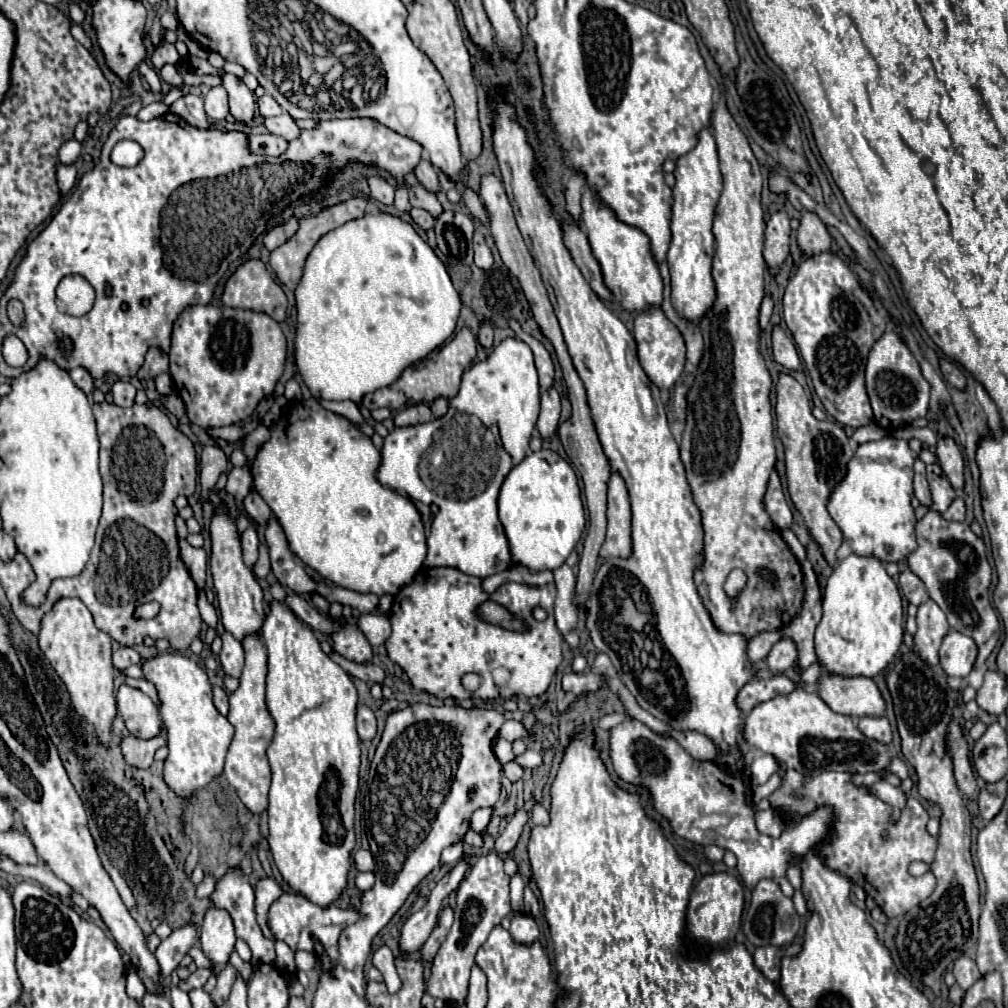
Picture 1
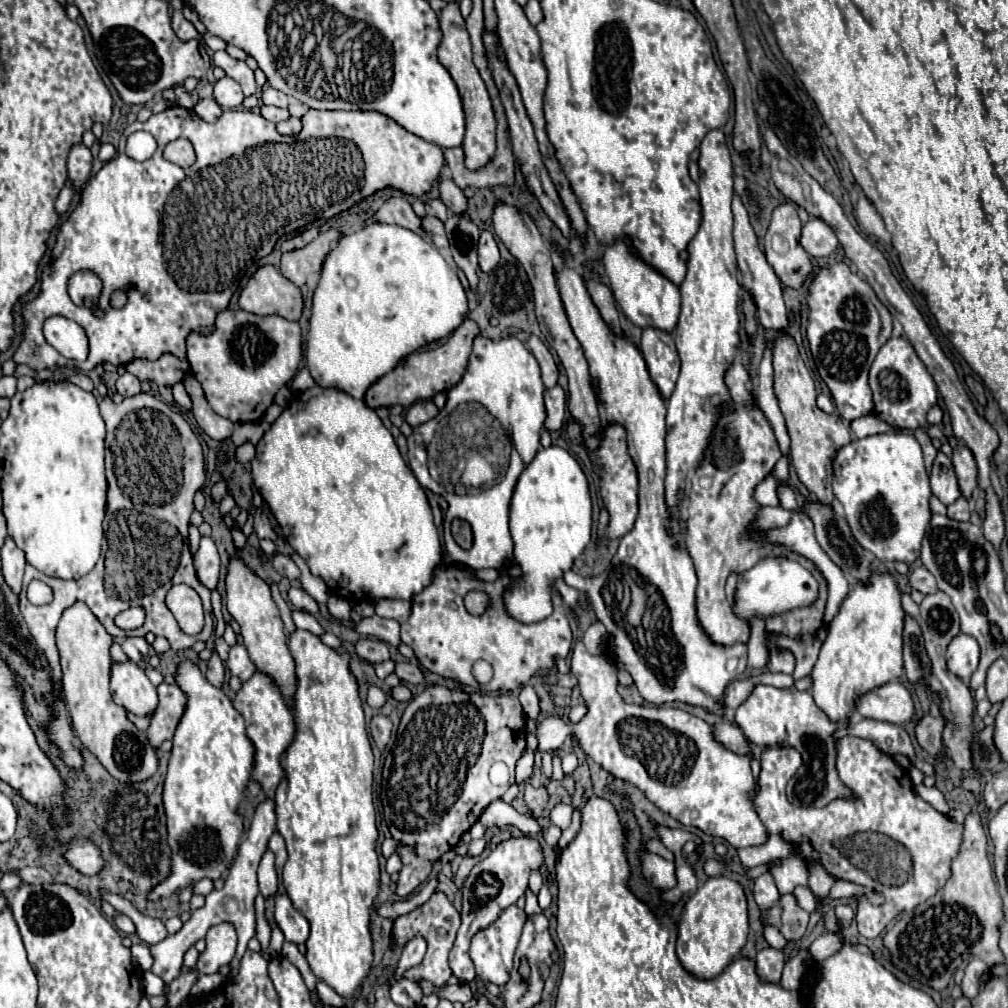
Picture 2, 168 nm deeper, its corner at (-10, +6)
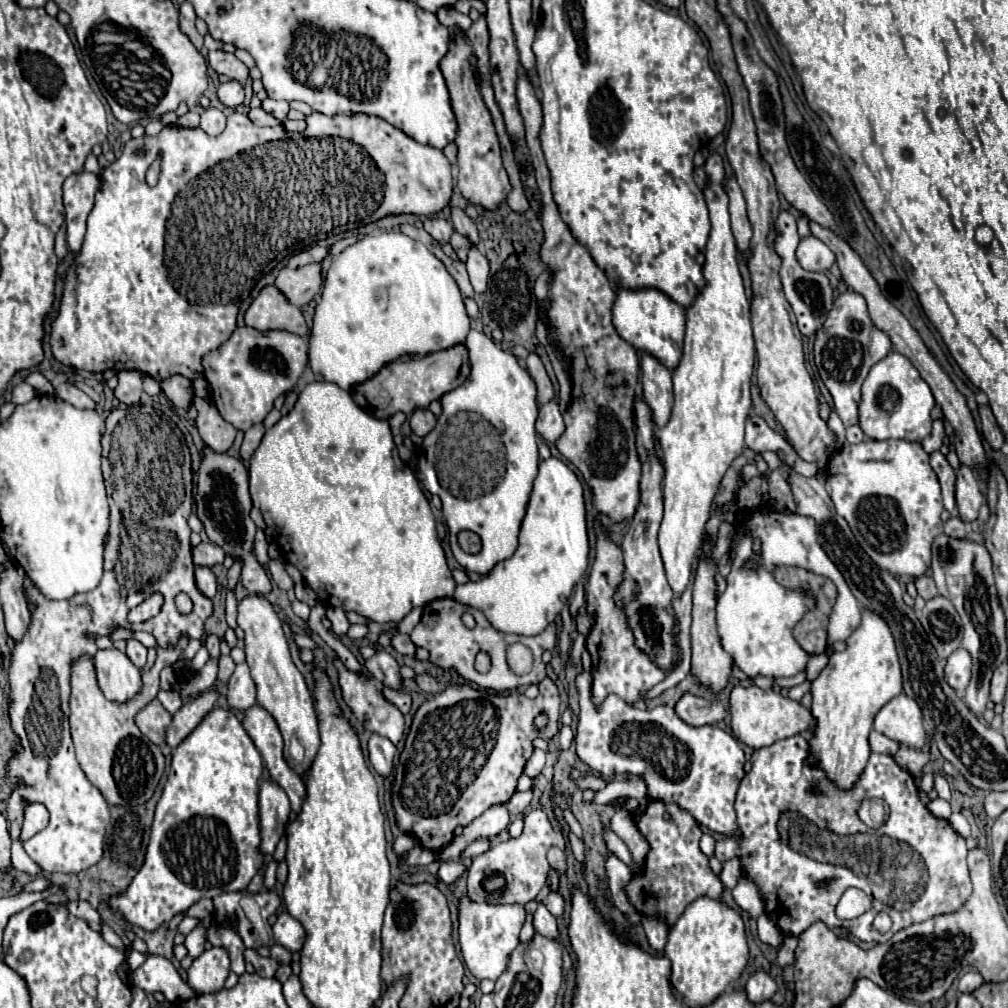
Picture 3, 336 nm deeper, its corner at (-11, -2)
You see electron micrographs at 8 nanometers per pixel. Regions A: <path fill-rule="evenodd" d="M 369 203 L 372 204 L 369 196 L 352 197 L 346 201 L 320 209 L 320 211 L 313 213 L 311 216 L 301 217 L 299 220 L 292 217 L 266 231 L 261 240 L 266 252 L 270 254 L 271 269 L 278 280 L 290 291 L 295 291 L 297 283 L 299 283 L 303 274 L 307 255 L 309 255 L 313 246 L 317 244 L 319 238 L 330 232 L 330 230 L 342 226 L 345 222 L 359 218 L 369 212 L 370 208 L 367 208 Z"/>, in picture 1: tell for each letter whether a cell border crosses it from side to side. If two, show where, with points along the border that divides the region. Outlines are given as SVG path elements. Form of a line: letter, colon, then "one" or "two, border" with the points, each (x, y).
A: two, border (298, 220), (297, 228), (292, 234), (269, 253)

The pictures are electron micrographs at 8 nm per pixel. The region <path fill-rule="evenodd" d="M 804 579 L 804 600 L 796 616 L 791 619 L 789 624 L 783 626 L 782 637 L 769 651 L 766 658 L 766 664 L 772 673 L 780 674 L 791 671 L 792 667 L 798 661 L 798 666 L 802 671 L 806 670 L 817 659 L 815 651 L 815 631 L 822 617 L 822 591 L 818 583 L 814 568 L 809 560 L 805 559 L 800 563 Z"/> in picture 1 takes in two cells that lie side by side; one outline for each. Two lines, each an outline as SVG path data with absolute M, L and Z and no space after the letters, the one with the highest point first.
M809 560L800 563L804 579L804 600L796 616L783 626L782 637L791 638L797 644L798 666L806 670L817 659L815 631L822 617L822 591L814 568Z
M781 637L766 658L768 668L775 674L791 671L796 661L798 661L797 644L787 637Z

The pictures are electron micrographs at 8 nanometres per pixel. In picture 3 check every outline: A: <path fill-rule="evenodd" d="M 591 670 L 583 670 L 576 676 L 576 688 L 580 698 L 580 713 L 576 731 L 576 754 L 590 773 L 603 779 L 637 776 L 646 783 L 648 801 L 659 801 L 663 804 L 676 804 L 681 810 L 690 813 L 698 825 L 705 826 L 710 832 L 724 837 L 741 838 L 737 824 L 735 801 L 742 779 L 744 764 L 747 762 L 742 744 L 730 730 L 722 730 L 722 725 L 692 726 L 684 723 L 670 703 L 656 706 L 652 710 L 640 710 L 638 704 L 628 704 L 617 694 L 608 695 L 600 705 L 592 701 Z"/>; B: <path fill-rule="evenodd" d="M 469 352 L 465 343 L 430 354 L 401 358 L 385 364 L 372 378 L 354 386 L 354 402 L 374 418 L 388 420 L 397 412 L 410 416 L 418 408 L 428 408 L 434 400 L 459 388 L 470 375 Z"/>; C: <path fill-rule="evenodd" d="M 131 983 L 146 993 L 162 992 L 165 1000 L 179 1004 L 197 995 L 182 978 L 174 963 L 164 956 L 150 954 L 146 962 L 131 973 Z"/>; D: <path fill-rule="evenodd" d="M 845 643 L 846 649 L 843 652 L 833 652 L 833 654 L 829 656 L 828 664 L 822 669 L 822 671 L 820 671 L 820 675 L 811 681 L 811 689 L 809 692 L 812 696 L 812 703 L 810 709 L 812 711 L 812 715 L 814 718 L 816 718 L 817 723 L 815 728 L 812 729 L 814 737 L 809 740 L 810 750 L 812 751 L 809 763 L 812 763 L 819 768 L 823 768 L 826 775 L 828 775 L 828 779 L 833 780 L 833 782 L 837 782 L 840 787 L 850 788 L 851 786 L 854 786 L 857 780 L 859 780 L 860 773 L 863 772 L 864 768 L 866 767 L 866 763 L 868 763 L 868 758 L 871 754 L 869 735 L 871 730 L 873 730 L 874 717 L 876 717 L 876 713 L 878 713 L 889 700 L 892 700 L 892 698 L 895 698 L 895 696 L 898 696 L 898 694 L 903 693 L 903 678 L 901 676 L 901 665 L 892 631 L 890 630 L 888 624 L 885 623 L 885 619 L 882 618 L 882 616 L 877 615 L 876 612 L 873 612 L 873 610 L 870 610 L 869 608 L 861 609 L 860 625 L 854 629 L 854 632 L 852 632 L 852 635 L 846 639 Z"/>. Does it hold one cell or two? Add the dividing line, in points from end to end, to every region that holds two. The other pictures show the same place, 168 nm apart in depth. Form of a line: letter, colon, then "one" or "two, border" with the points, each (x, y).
A: one
B: one
C: one
D: one

